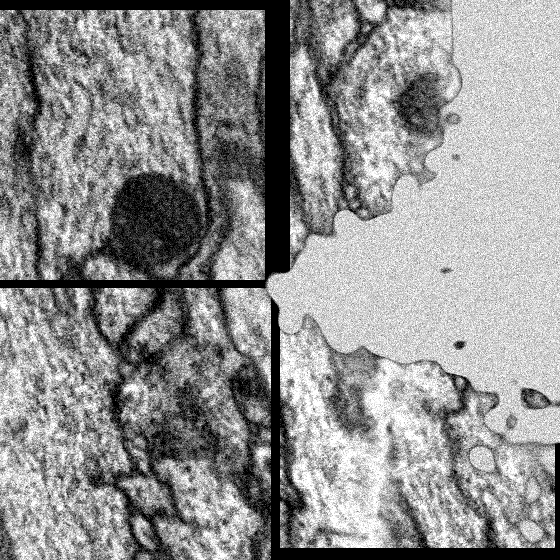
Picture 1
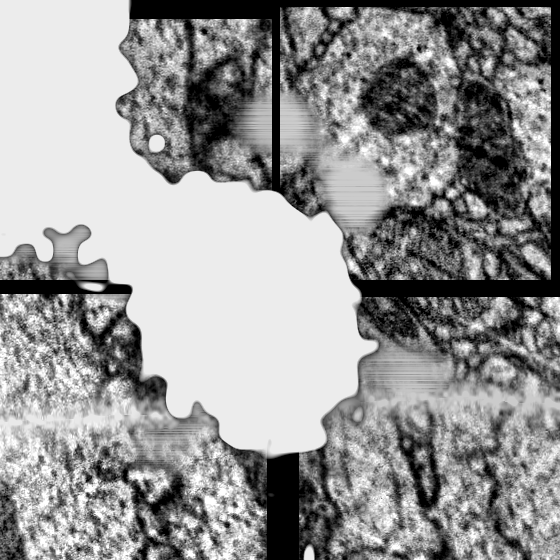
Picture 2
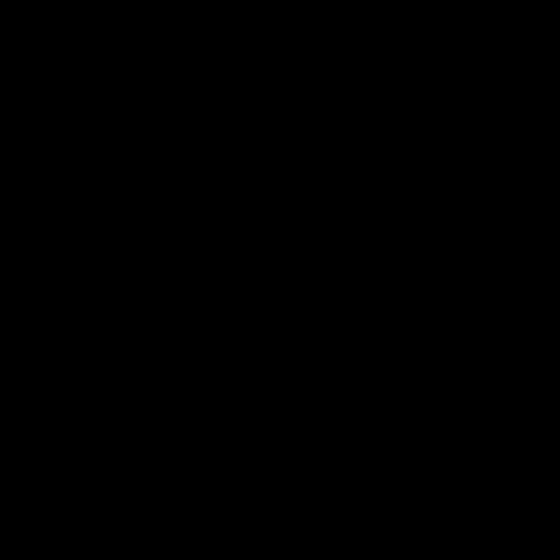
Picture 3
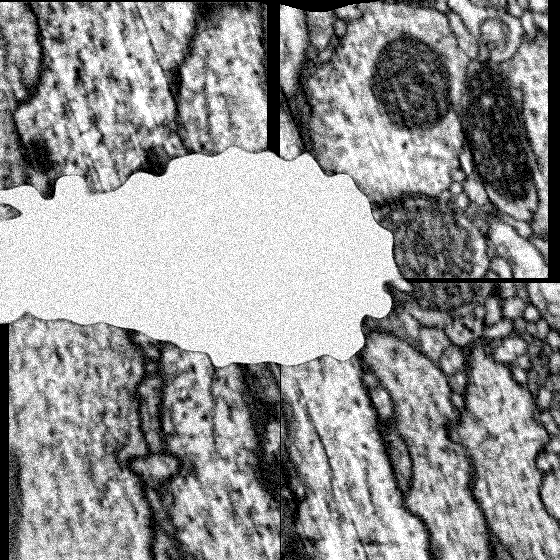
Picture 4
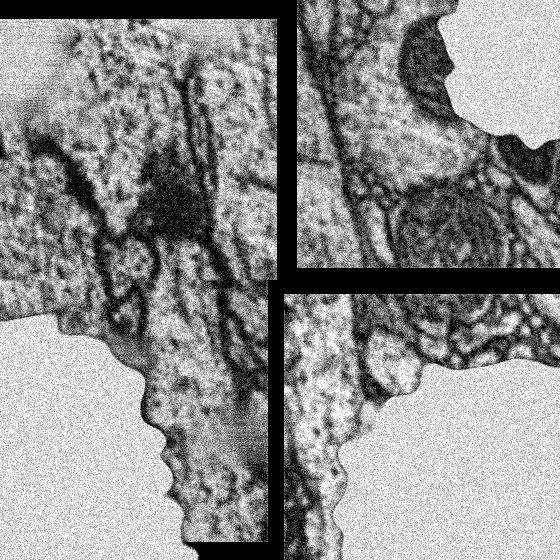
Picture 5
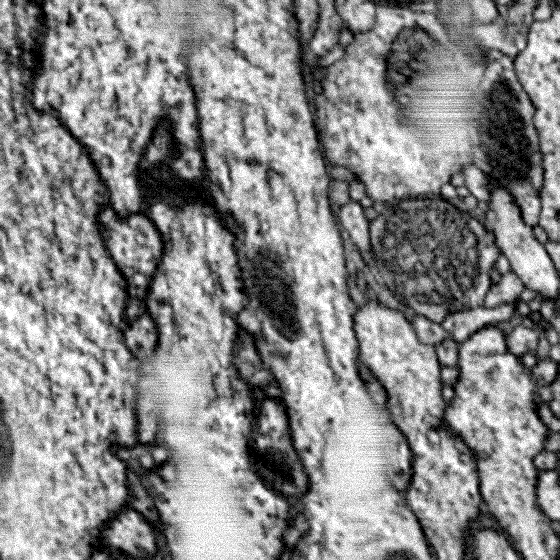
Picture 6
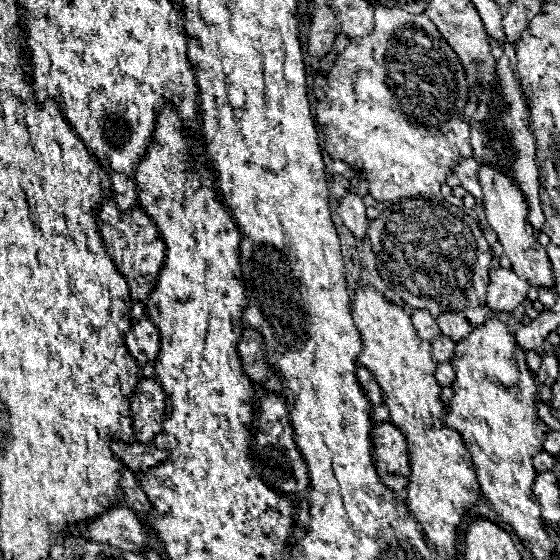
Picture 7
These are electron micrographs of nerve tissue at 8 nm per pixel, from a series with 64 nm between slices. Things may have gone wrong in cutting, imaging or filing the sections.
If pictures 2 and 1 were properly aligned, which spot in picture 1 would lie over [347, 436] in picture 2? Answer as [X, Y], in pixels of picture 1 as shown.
[309, 422]

